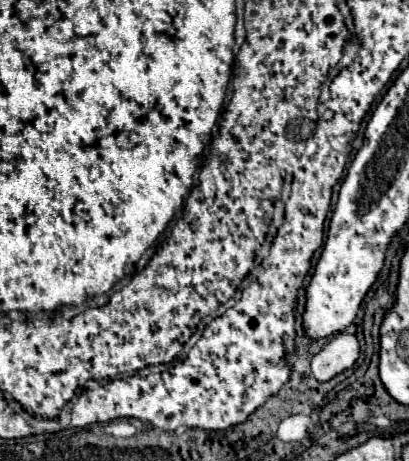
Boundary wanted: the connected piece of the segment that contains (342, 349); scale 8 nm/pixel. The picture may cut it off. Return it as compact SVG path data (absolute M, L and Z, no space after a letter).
M338 333L318 355L312 359L312 373L318 381L328 381L334 375L352 367L358 359L358 339L350 333Z

